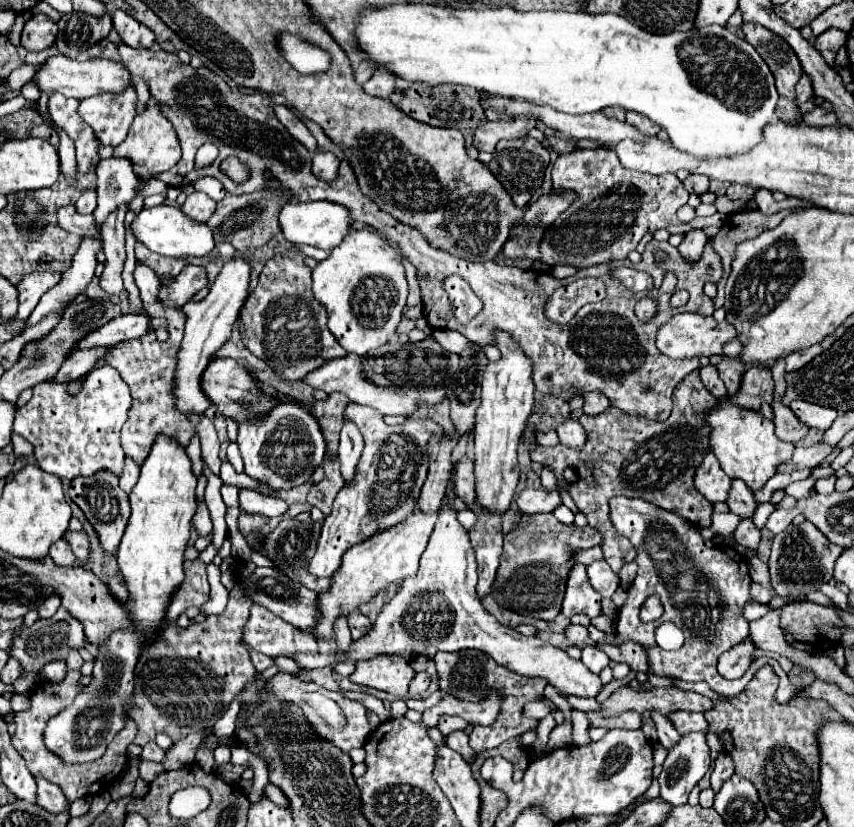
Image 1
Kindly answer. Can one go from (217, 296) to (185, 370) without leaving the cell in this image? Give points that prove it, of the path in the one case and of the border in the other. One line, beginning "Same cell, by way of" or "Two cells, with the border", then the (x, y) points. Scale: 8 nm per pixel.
Same cell, by way of (214, 310)

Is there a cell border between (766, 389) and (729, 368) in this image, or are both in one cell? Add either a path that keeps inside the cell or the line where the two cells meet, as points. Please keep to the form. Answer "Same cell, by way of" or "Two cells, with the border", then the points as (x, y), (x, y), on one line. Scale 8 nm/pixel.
Two cells, with the border (728, 397), (735, 397), (740, 392), (741, 378), (743, 378), (747, 366)

